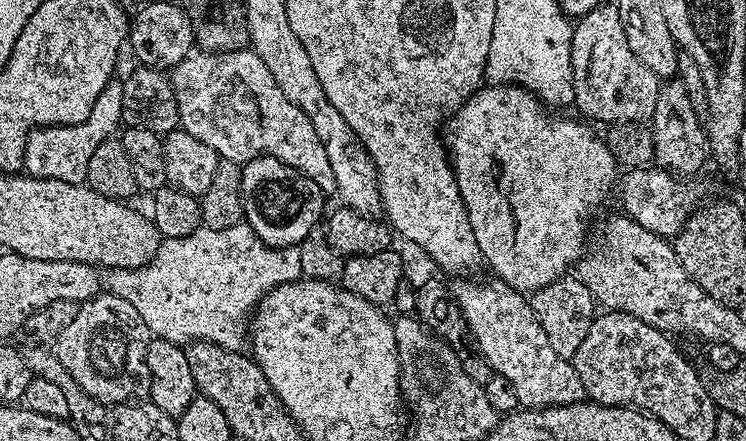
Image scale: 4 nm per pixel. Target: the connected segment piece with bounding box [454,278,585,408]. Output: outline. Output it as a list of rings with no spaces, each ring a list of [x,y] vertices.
[[[464,278],[460,285],[455,285],[454,295],[456,304],[462,310],[464,315],[464,323],[467,324],[471,339],[474,341],[474,347],[477,352],[480,352],[486,358],[486,362],[492,367],[493,372],[502,374],[502,378],[507,378],[514,386],[514,390],[518,390],[518,402],[524,408],[550,408],[557,404],[579,404],[585,399],[584,387],[578,378],[578,374],[574,370],[571,362],[562,359],[552,347],[546,338],[546,330],[542,330],[542,322],[538,322],[538,318],[534,314],[529,297],[523,292],[515,292],[508,284],[503,284],[501,280],[493,279],[492,284],[475,284],[472,278]]]

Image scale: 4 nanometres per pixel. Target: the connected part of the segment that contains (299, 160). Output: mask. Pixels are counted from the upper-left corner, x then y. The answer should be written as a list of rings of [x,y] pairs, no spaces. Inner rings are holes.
[[[251,47],[190,55],[171,69],[170,79],[178,102],[179,127],[194,134],[198,142],[206,142],[220,157],[247,162],[259,156],[276,156],[315,182],[321,192],[336,192],[330,158],[326,158],[310,118],[282,94],[274,74]]]

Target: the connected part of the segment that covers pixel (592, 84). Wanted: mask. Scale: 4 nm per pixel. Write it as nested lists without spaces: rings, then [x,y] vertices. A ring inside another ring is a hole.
[[[605,2],[575,21],[572,30],[572,65],[574,66],[574,108],[589,121],[601,120],[604,126],[618,122],[648,122],[654,114],[654,102],[658,102],[661,77],[638,62],[638,54],[630,50],[626,42],[626,30],[622,26],[620,9],[615,3]]]

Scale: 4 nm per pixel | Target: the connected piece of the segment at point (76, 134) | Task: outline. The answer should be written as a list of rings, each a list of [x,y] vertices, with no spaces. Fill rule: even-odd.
[[[113,78],[106,90],[102,90],[102,94],[98,96],[98,102],[94,102],[94,110],[90,110],[90,118],[86,118],[86,122],[50,124],[32,129],[24,151],[24,168],[27,175],[36,176],[40,180],[85,183],[94,150],[98,150],[102,142],[113,139],[121,131],[120,119],[125,119],[125,116],[124,86],[119,79]]]

